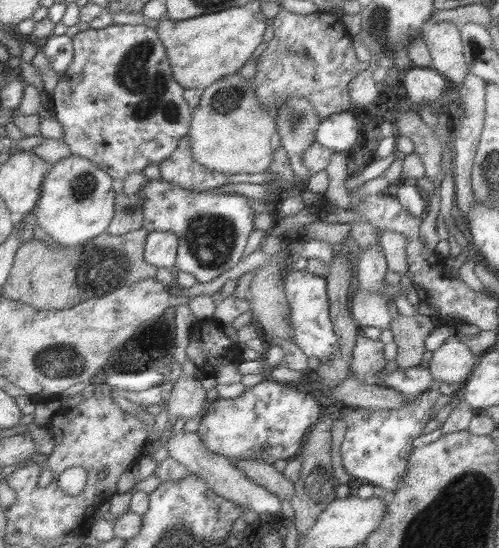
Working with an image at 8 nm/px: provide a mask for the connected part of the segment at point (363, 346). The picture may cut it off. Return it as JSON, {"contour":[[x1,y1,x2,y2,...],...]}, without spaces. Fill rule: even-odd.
{"contour":[[363,334,359,337,354,352,353,368,358,378,368,384,377,384,376,378,388,366,386,344,382,340,372,340]]}

